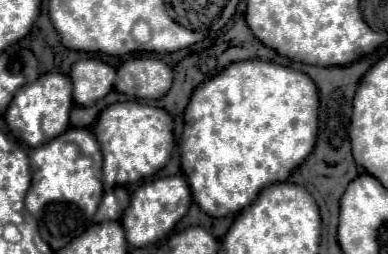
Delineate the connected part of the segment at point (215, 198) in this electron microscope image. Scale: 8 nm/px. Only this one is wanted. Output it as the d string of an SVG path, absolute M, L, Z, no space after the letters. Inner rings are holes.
M262 59L236 61L216 77L198 85L184 111L180 161L192 197L212 217L226 217L248 207L262 187L286 181L288 175L312 153L318 133L318 89L300 71Z

